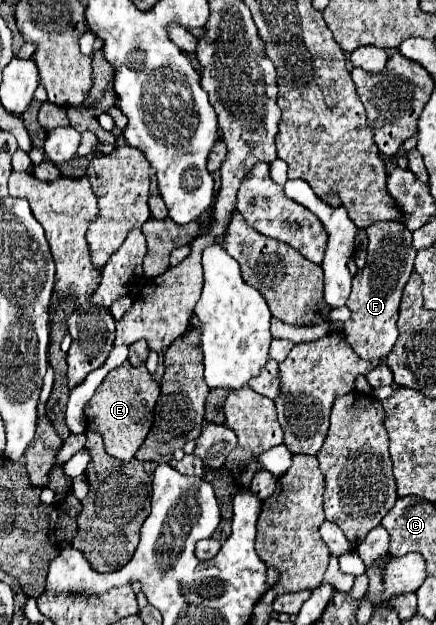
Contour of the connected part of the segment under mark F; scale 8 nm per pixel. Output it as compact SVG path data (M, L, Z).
M378 221L366 229L368 233L368 259L364 269L352 281L352 295L346 307L352 311L344 321L346 343L362 357L386 357L398 337L398 305L406 281L414 269L416 249L412 247L412 233L400 221Z

